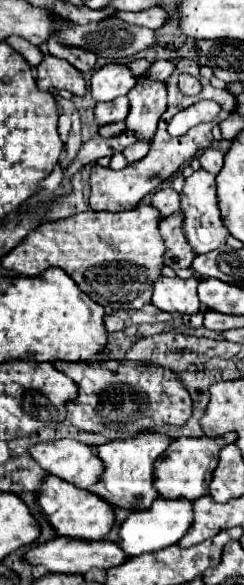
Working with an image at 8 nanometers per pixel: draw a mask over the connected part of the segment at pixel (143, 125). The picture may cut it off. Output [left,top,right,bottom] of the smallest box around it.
[125,76,167,140]

